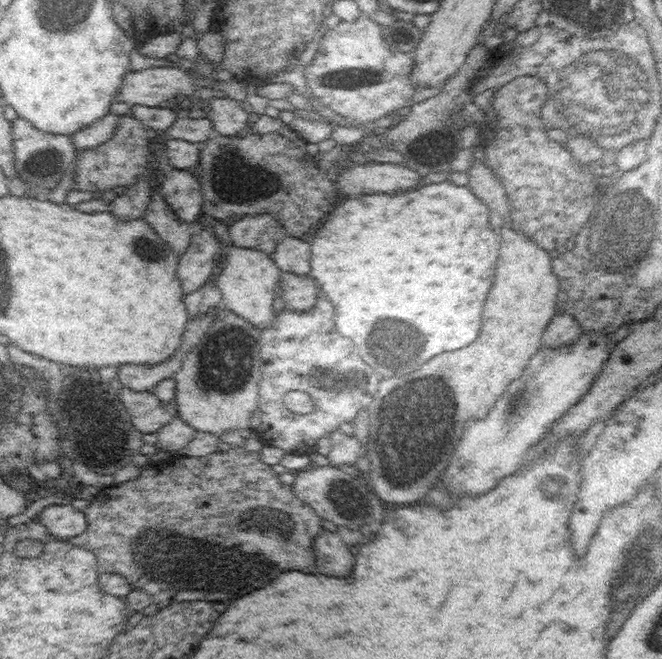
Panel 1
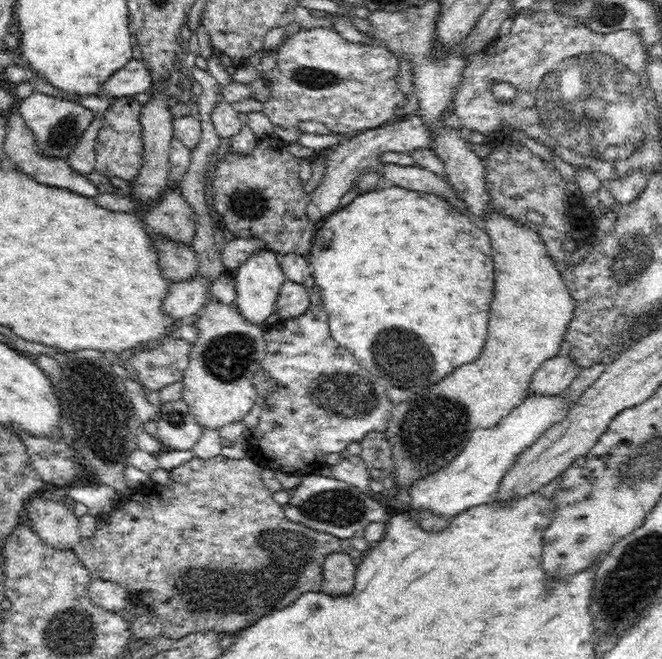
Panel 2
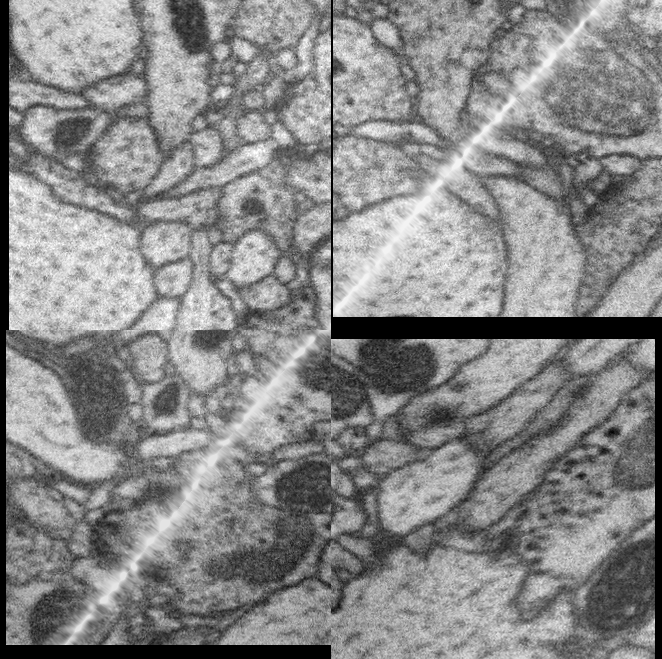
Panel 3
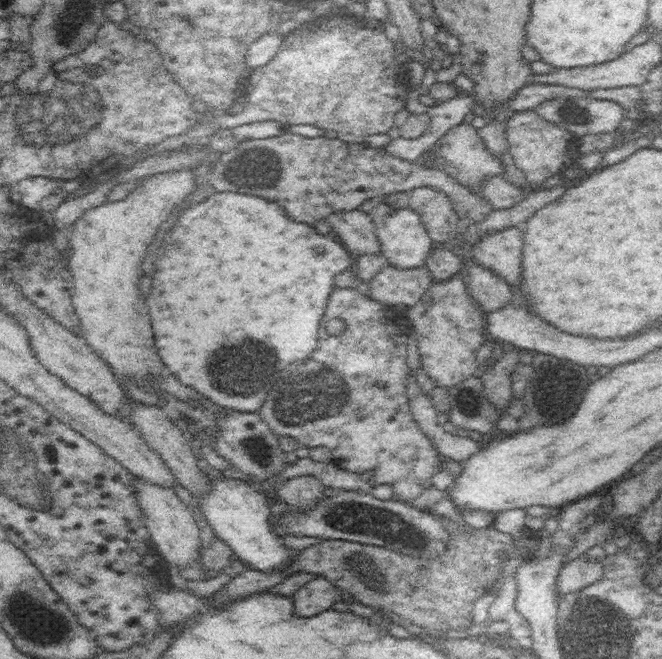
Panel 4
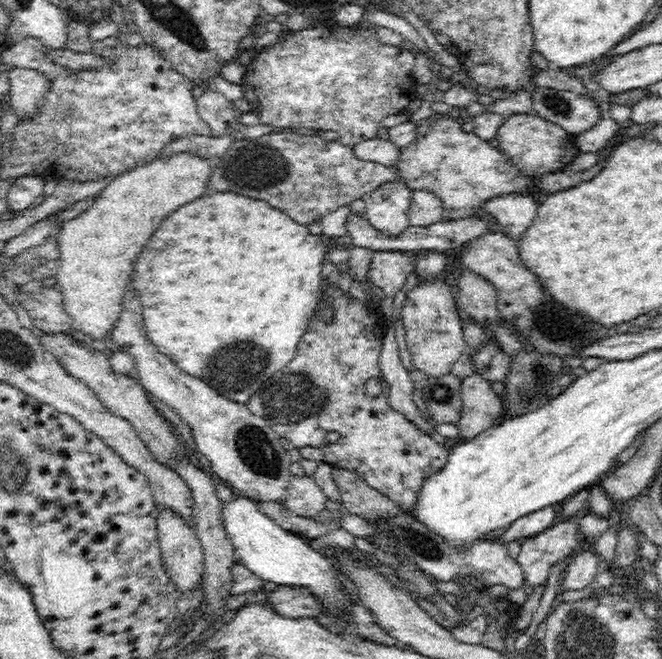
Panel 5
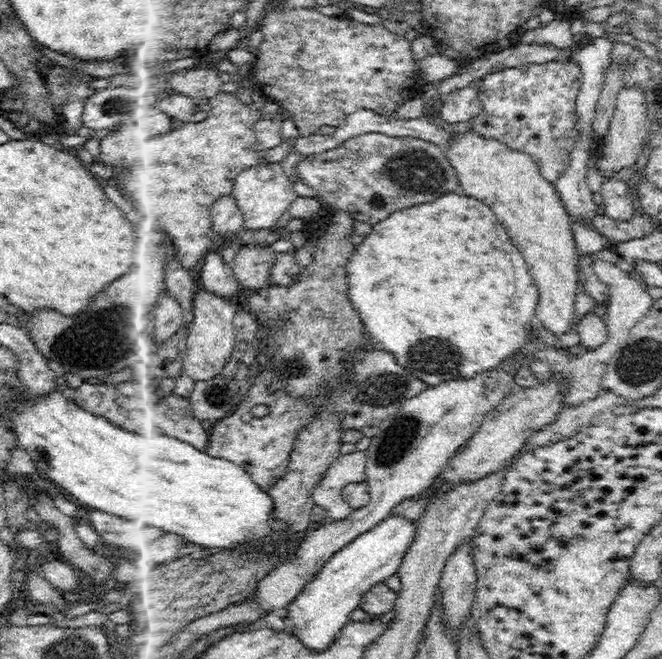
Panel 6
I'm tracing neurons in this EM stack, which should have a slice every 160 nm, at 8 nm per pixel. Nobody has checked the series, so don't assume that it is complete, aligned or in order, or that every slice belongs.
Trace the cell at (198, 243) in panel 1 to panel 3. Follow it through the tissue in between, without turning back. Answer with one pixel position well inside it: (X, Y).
(158, 321)

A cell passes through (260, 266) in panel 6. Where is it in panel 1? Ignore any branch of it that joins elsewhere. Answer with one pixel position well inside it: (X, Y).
(300, 291)

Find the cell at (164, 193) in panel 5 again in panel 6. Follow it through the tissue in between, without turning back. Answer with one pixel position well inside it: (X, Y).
(538, 223)

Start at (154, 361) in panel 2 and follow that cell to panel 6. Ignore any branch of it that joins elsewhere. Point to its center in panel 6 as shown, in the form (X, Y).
(175, 416)

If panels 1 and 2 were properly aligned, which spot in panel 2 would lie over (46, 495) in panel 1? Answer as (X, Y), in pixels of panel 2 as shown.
(47, 497)

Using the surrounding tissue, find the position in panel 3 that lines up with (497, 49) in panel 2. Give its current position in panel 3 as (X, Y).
(496, 45)

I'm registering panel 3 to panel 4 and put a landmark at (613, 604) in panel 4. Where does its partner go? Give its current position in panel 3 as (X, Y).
(46, 600)

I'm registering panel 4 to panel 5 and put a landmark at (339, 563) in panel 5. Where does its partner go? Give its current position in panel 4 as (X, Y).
(330, 564)

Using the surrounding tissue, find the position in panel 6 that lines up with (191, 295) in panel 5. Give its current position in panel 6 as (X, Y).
(473, 292)

